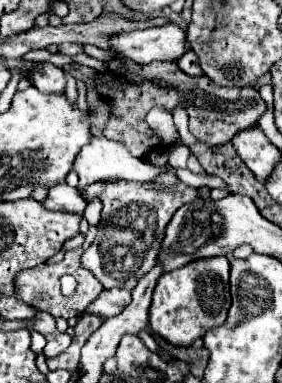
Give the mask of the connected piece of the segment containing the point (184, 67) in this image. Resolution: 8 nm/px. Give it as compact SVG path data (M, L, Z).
M192 50L186 52L186 54L178 60L178 66L180 66L182 72L186 72L186 74L190 74L190 76L200 76L200 74L202 74L200 62L198 62L198 58L196 58L196 54L194 54Z

